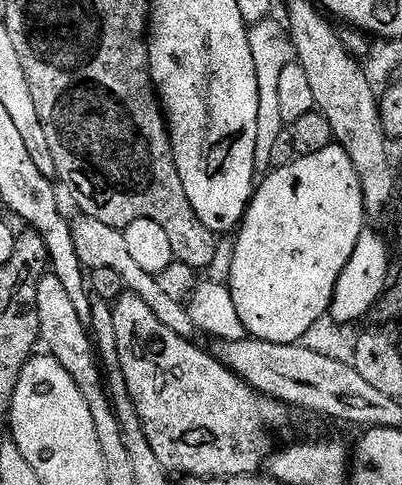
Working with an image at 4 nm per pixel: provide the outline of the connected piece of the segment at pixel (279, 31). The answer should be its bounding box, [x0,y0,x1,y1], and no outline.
[248,17,295,169]

